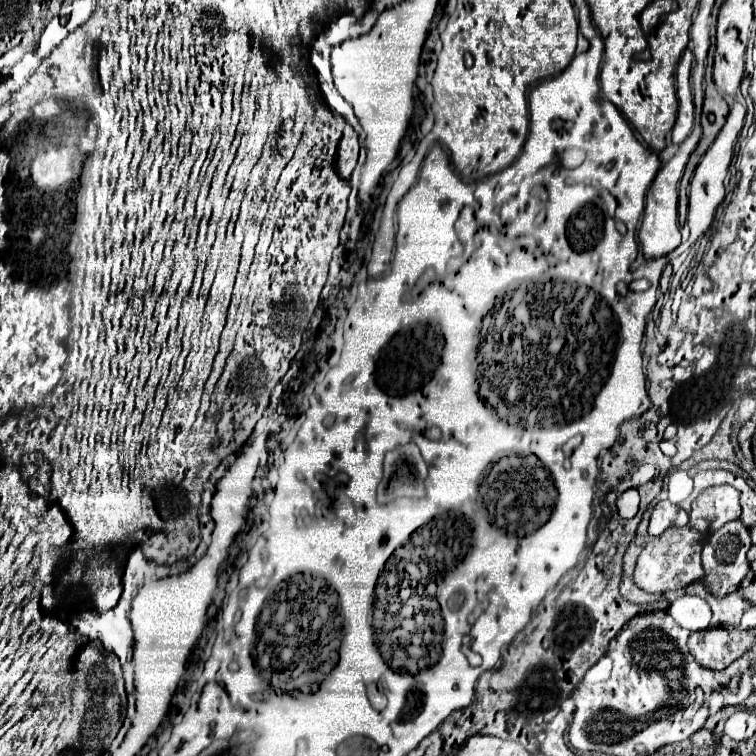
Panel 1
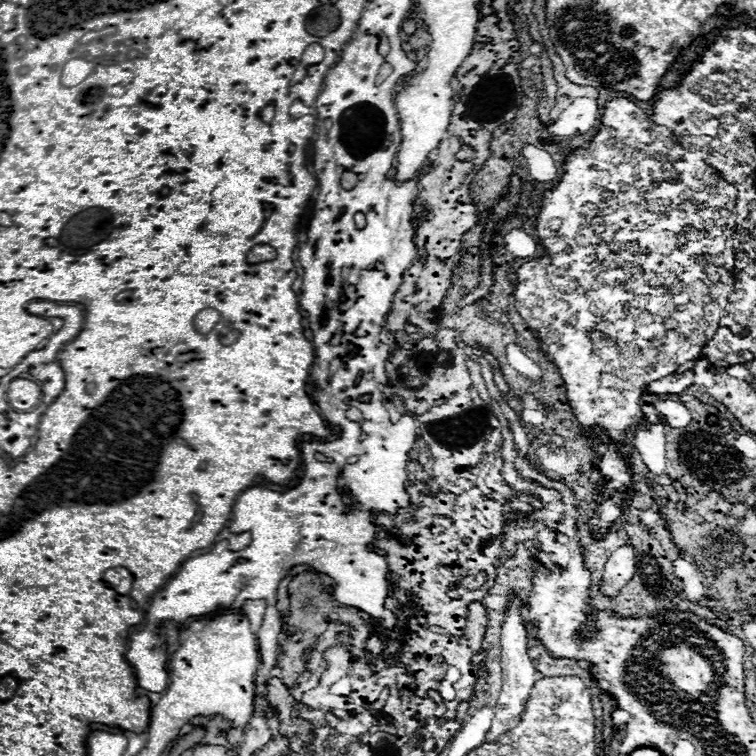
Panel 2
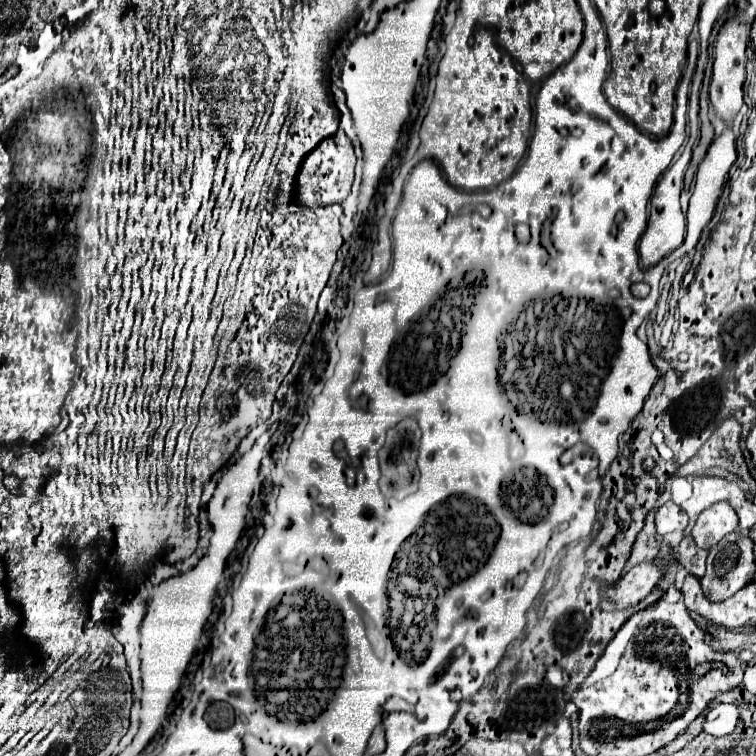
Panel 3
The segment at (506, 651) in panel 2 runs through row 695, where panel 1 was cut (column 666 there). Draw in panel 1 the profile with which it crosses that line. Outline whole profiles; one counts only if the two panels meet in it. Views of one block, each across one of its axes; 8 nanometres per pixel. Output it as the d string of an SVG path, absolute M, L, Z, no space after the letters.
M660 500L656 506L654 506L654 512L652 512L652 518L650 518L650 526L648 526L648 532L652 536L660 536L664 530L668 530L670 526L686 526L688 524L688 514L668 502L668 500Z

